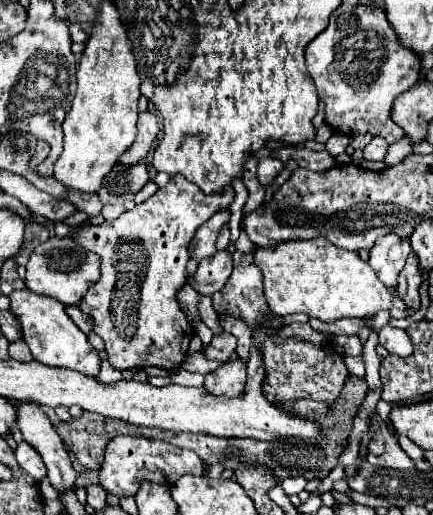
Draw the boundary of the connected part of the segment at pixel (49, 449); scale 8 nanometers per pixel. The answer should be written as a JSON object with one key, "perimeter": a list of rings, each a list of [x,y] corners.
{"perimeter":[[[22,401],[16,411],[18,429],[24,441],[32,445],[44,459],[48,479],[54,485],[54,489],[62,493],[66,489],[74,489],[76,471],[72,469],[70,455],[64,449],[62,439],[56,435],[50,417],[34,401]]]}

